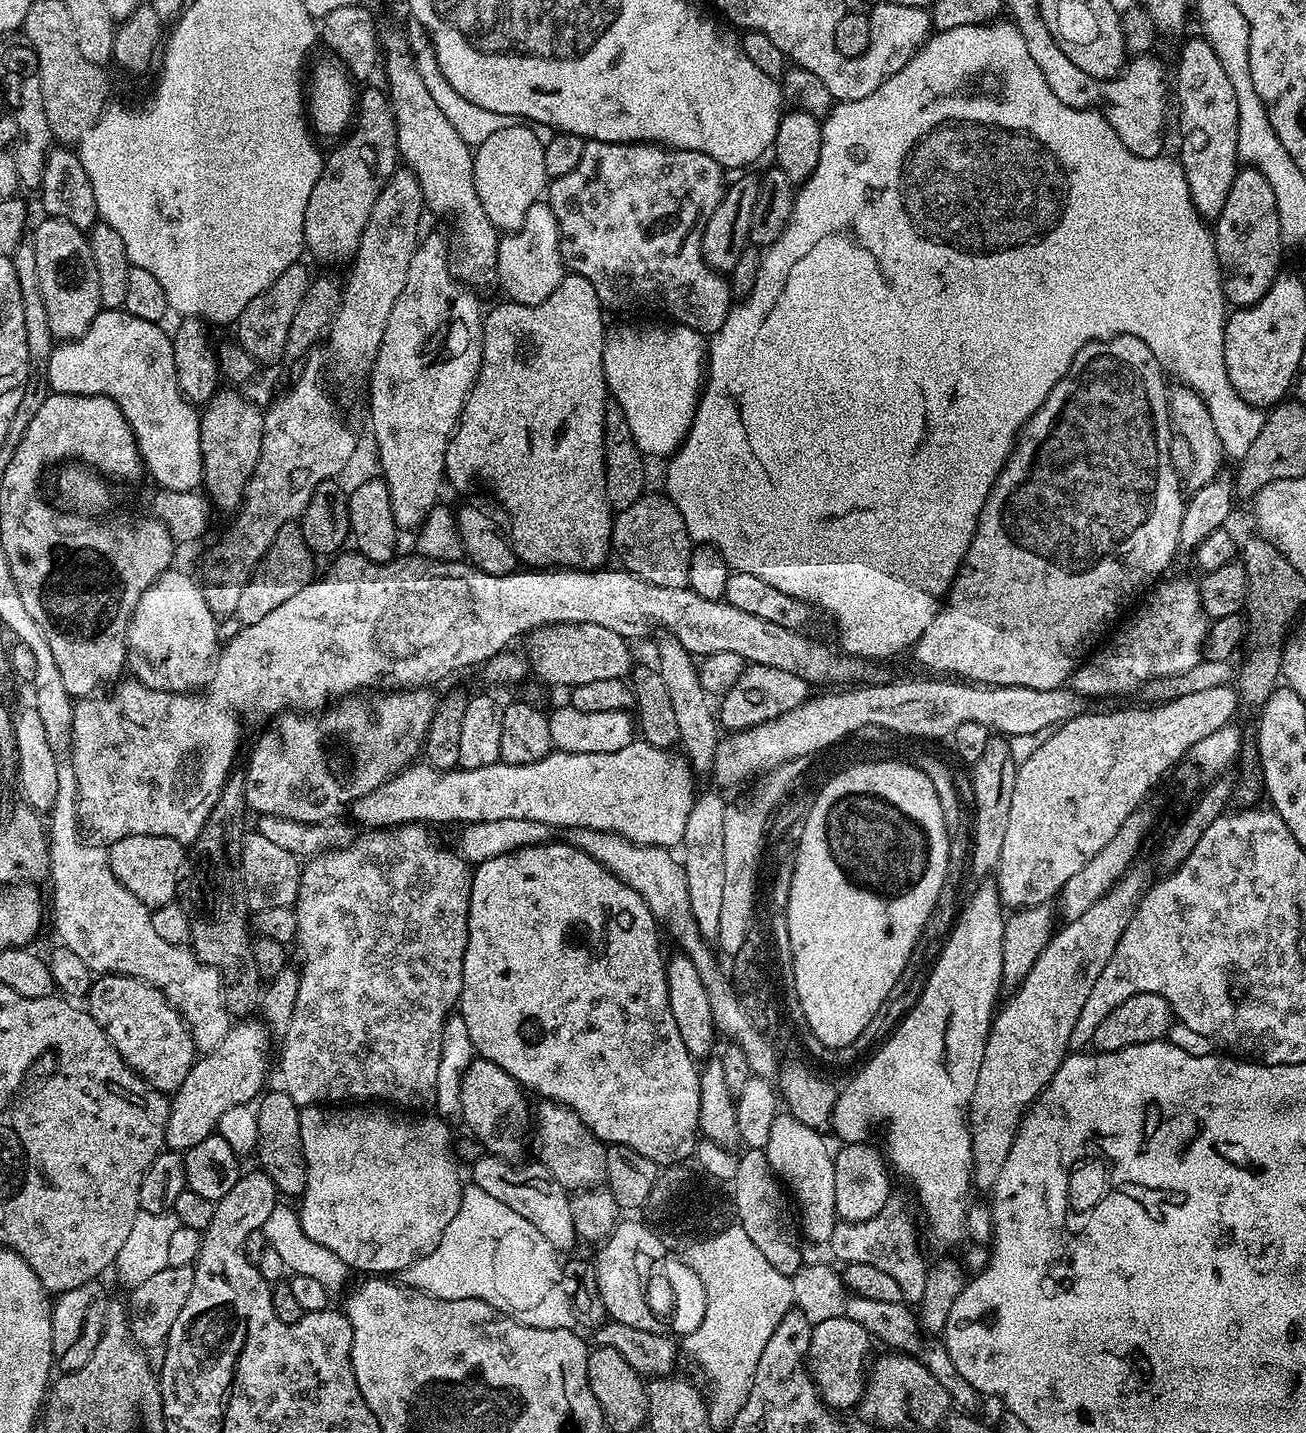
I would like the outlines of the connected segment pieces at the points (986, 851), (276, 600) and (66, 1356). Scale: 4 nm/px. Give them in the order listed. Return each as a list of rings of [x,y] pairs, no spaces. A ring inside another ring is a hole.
[[[999,734],[989,735],[986,742],[986,751],[976,764],[971,765],[972,772],[972,804],[976,813],[970,816],[970,872],[976,876],[984,876],[993,871],[1002,854],[1002,842],[1006,838],[1006,822],[1010,818],[1010,798],[1014,794],[1014,778],[1018,765],[1011,757],[1009,741]]]
[[[293,522],[282,526],[282,530],[274,534],[274,542],[270,542],[270,550],[266,550],[260,564],[252,571],[251,578],[246,582],[241,596],[238,597],[235,619],[241,620],[239,623],[244,626],[262,622],[262,618],[266,618],[270,610],[278,610],[282,602],[294,598],[298,590],[312,583],[317,575],[315,562],[317,563],[314,553],[310,550],[310,546],[306,546],[306,538],[302,534],[299,523]]]
[[[91,1280],[55,1297],[52,1309],[52,1359],[61,1373],[82,1370],[82,1366],[90,1362],[94,1346],[98,1346],[102,1338],[110,1303],[108,1292],[102,1285],[103,1283]]]

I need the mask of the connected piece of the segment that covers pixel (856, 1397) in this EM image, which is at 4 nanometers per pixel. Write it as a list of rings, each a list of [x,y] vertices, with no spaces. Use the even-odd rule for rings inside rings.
[[[835,1316],[818,1322],[812,1329],[812,1341],[808,1347],[810,1371],[824,1403],[833,1410],[855,1409],[864,1393],[864,1382],[873,1355],[874,1338],[858,1322],[850,1322],[845,1316]]]

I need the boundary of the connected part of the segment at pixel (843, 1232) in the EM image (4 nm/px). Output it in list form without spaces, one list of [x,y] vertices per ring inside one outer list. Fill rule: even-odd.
[[[895,1203],[887,1204],[876,1217],[866,1221],[837,1223],[828,1243],[828,1250],[842,1264],[875,1266],[897,1282],[904,1300],[910,1304],[922,1301],[927,1271],[918,1250],[918,1236],[911,1218]]]

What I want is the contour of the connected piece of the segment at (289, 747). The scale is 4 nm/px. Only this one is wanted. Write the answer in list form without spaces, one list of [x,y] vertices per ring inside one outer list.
[[[405,688],[403,690],[384,690],[379,694],[372,694],[369,700],[363,700],[363,695],[349,694],[339,702],[333,703],[327,710],[319,714],[304,714],[299,712],[285,712],[273,719],[267,725],[268,728],[260,736],[260,741],[256,744],[256,749],[252,752],[252,757],[248,760],[248,768],[244,772],[244,785],[246,786],[246,802],[249,809],[257,817],[277,816],[282,819],[292,819],[294,822],[306,824],[327,824],[335,821],[341,814],[347,813],[352,804],[360,798],[365,798],[371,791],[378,790],[386,781],[398,775],[405,768],[413,763],[421,755],[425,747],[425,740],[430,730],[431,720],[437,710],[438,696],[435,691],[428,688]]]

